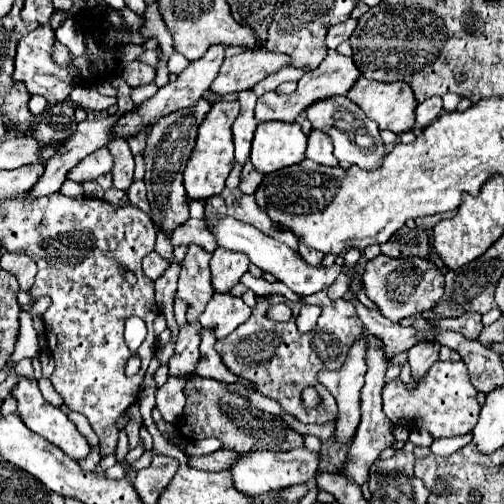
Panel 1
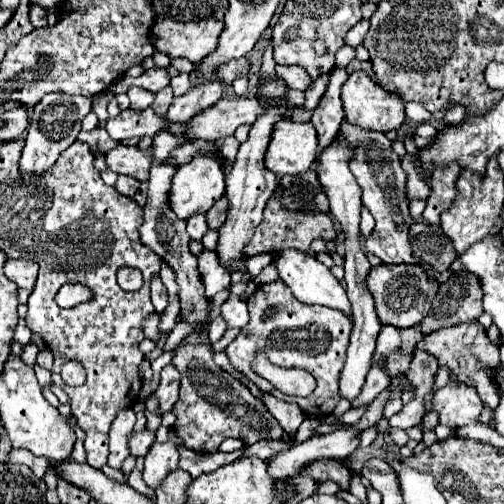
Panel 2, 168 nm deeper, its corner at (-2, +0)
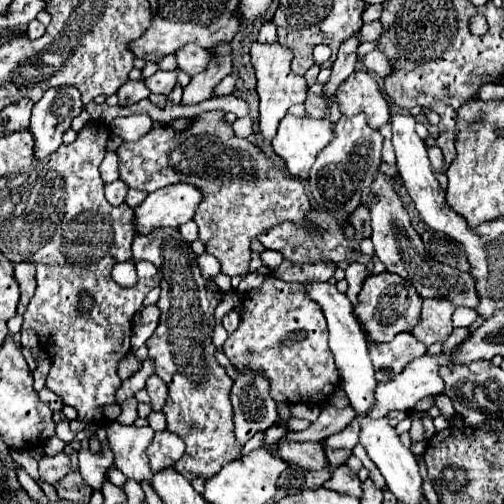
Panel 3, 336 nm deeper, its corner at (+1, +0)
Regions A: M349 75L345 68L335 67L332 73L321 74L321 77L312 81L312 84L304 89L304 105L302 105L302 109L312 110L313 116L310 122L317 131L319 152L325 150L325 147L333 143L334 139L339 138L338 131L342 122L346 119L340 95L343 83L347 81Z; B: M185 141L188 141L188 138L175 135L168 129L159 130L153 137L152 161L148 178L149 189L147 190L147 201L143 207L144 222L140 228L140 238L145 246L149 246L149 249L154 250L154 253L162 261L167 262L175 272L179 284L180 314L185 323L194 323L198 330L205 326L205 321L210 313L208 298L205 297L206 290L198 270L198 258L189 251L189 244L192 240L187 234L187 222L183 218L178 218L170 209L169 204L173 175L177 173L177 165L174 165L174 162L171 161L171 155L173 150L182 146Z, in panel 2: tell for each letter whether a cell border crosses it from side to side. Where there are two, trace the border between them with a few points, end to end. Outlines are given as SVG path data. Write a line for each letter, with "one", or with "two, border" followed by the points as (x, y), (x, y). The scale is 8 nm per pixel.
A: two, border (330, 73), (326, 90), (312, 111)
B: one

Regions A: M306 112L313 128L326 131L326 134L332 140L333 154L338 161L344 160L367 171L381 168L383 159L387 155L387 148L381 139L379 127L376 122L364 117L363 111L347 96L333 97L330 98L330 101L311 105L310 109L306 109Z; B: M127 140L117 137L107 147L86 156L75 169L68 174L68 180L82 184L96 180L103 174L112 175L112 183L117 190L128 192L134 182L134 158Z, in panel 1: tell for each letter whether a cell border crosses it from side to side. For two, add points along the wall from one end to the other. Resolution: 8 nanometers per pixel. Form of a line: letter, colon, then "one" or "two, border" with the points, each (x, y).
A: one
B: two, border (105, 147), (113, 157), (113, 166), (110, 172)

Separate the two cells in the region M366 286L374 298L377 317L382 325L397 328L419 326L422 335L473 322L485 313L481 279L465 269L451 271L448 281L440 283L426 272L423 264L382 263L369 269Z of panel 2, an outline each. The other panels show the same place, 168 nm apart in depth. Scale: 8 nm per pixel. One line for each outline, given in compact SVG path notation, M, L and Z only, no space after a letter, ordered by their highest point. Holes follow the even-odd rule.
M382 263L372 266L366 278L366 286L371 292L377 317L382 325L397 328L411 328L420 325L428 314L440 282L426 272L424 265L410 263Z
M465 269L451 271L448 281L440 283L428 314L420 322L422 335L477 320L485 313L483 294L477 275Z

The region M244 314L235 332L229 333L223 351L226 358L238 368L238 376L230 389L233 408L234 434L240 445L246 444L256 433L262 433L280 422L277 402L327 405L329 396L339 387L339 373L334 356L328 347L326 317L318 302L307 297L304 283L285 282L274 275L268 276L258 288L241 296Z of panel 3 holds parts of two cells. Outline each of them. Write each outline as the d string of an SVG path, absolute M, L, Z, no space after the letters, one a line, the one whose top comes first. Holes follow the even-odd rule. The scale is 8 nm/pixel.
M274 275L268 276L258 288L241 296L244 314L235 332L229 333L223 351L238 369L260 371L270 379L270 397L274 401L294 404L327 405L329 396L339 387L339 373L334 356L328 347L326 317L318 302L307 297L304 283L285 282Z
M238 369L238 376L230 389L230 402L233 408L234 434L240 445L246 444L256 433L262 433L280 422L276 401L270 397L270 379L260 371Z

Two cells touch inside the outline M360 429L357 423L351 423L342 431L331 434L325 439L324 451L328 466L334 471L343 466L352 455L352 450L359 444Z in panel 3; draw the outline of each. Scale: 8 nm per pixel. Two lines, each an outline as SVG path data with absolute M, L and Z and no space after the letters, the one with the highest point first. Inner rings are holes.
M351 423L342 431L331 434L325 439L325 447L330 449L349 449L353 450L356 444L359 444L360 429L357 423Z
M324 446L324 451L328 466L332 471L346 464L349 460L349 456L352 455L352 450L349 449L330 449L329 447Z

